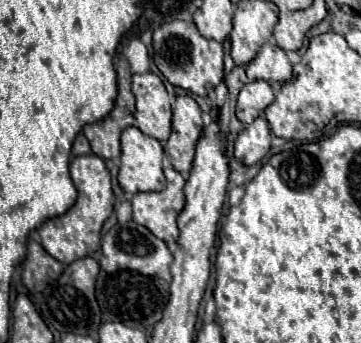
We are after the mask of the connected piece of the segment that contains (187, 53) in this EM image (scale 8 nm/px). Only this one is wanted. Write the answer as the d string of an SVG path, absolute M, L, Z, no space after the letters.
M170 20L162 24L160 28L154 30L152 38L152 48L154 48L154 64L158 70L164 74L164 78L178 88L184 88L196 96L208 96L210 90L220 86L224 78L224 68L222 68L222 44L216 40L206 40L194 22L184 22L184 20Z

